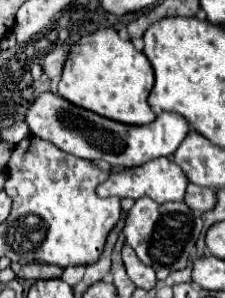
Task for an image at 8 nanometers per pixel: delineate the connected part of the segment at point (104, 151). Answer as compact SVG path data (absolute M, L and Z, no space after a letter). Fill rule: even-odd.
M42 93L28 107L26 123L30 125L32 135L54 143L58 149L82 159L104 159L112 167L136 167L158 157L170 157L190 131L188 121L176 113L164 111L146 127L130 127L92 115L92 111L84 111L82 107L74 107L56 93Z

